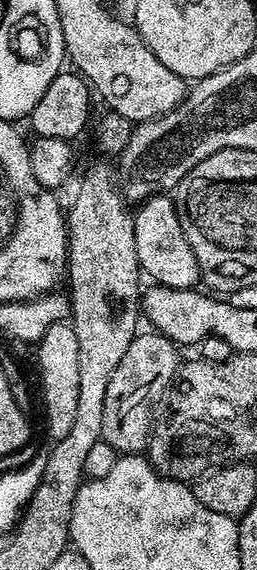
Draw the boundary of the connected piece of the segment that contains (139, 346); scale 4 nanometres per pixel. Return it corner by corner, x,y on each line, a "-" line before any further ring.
156,330
148,331
133,337
131,346
127,346
127,354
123,354
119,366
115,366
115,374
111,374
111,382
107,382
101,439
118,454
141,454
148,449
155,413
166,399
179,371
178,345

